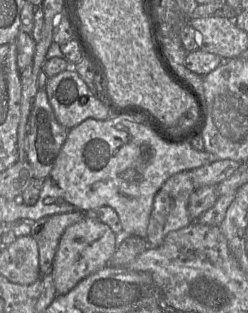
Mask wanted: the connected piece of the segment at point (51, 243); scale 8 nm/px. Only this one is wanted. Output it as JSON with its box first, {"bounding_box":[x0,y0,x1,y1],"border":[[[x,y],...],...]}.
{"bounding_box":[30,212,93,278],"border":[[[71,212],[55,214],[31,222],[30,235],[36,240],[39,248],[40,278],[52,272],[52,265],[59,241],[65,230],[93,212]]]}

